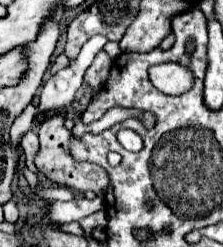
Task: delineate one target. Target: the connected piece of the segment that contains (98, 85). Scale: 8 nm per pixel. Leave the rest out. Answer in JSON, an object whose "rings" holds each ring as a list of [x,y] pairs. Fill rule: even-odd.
{"rings":[[[101,50],[101,52],[95,56],[93,64],[91,64],[91,66],[87,68],[87,72],[85,72],[85,84],[89,86],[89,92],[103,88],[103,82],[107,82],[107,76],[109,76],[111,66],[113,66],[111,56],[109,56],[105,50]]]}

